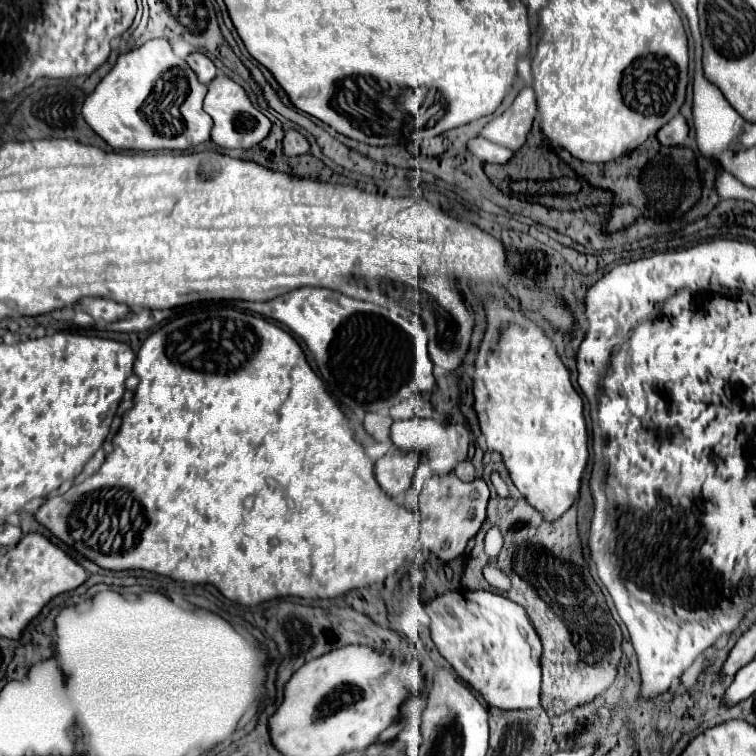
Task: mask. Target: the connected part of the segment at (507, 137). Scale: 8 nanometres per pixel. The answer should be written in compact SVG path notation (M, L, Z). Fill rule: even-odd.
M523 87L521 93L511 103L511 107L503 111L499 117L491 119L481 129L479 135L497 145L517 151L525 143L533 119L535 119L535 93L531 87Z

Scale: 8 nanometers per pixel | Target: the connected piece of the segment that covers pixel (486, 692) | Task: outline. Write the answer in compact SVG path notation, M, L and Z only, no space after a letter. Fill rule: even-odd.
M449 591L435 597L425 609L431 617L431 639L437 651L451 663L463 681L483 695L489 705L499 709L531 709L539 705L543 645L521 605L491 591Z

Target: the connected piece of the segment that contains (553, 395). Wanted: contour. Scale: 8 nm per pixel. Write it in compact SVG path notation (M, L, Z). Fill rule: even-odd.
M493 299L487 309L487 337L475 361L475 411L479 427L489 451L499 451L505 467L521 495L533 505L545 521L557 521L581 495L581 481L589 459L589 435L583 415L583 399L569 379L567 367L555 353L555 345L545 337L543 329L529 321L523 313L511 311L499 299Z

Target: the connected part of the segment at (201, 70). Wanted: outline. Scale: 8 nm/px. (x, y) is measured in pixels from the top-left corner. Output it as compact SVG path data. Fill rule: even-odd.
M191 53L191 55L187 57L187 65L193 67L193 71L197 73L197 79L199 79L203 85L207 85L207 83L217 75L217 67L215 67L213 61L211 61L207 55L203 55L203 53Z

